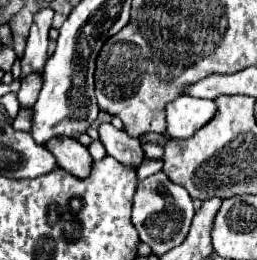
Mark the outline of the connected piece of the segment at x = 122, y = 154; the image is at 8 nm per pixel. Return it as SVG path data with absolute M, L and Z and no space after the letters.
M101 123L99 129L99 139L103 143L103 147L107 149L107 153L111 157L115 157L117 161L131 165L131 167L139 167L143 161L143 153L141 153L141 143L133 137L129 137L125 131L115 129L111 123Z

